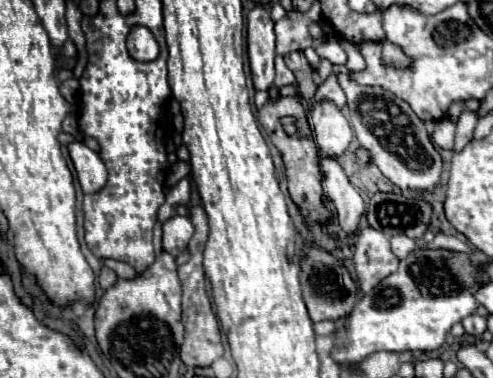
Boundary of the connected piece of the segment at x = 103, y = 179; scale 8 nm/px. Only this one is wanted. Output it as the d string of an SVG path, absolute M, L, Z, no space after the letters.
M71 143L67 145L67 151L77 171L77 179L83 193L99 191L107 183L107 169L101 157L91 151L85 143Z

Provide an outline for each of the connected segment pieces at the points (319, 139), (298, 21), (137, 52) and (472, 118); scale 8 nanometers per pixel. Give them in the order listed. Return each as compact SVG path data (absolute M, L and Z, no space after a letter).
M327 99L317 103L309 113L309 125L313 129L317 149L325 157L341 155L353 139L353 129L347 117L333 101Z
M319 1L311 5L311 9L303 13L285 13L281 21L275 23L275 37L277 37L277 55L287 55L291 51L303 51L311 45L311 35L307 31L307 23L311 19L319 19Z
M139 25L133 27L127 35L127 51L135 61L153 61L159 55L159 47L153 33Z
M473 111L461 113L461 117L457 121L457 135L455 135L455 147L453 147L455 153L459 153L471 141L475 125L477 125L477 115Z

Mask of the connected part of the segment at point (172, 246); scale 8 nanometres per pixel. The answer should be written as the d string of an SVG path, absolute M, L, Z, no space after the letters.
M175 215L173 219L163 223L163 249L173 257L177 257L187 249L187 243L193 237L193 233L195 233L195 227L191 219Z

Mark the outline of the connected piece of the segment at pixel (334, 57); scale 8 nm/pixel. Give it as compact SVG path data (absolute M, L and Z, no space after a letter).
M327 39L323 43L315 43L315 51L321 57L329 59L333 65L345 65L347 63L347 55L345 55L345 51L341 49L341 45L335 39Z

